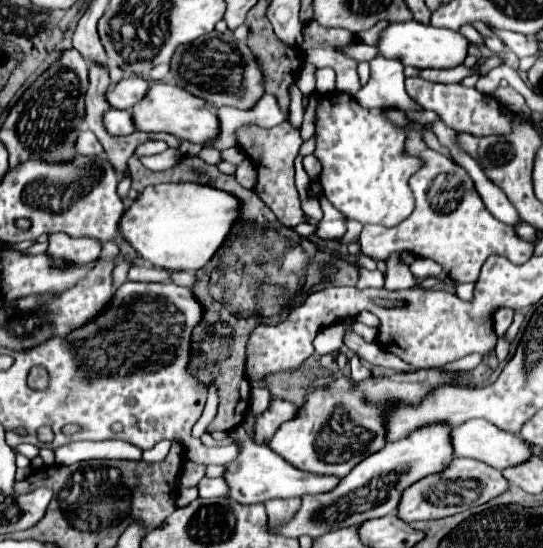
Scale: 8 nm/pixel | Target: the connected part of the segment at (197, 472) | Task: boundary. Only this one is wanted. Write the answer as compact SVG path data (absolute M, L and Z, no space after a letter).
M186 463L178 477L178 487L194 487L206 475L206 465Z

